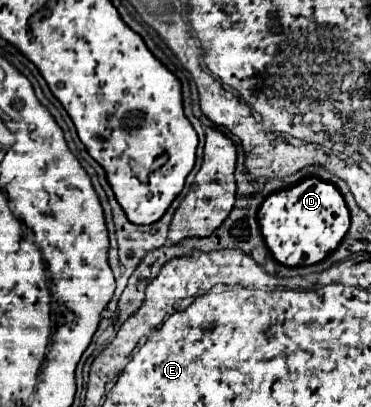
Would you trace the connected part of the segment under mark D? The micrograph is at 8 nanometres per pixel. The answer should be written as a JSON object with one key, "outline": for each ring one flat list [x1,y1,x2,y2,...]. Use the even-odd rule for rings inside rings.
{"outline":[[308,176,290,188,272,192,260,206,258,222,264,242,278,262,286,266,310,266,336,250,350,228,350,214,334,184]]}

